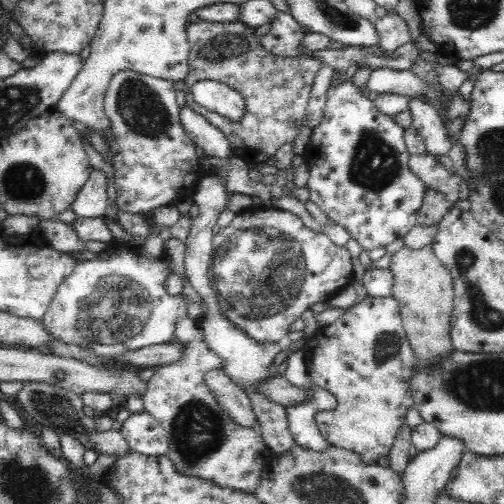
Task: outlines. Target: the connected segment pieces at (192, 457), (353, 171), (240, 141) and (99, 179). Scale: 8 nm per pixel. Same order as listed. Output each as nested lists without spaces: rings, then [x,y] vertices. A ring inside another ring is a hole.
[[[204,341],[189,342],[184,348],[180,360],[159,367],[146,381],[143,410],[164,427],[169,442],[167,455],[176,472],[210,481],[220,488],[254,495],[271,459],[262,435],[236,424],[208,388],[206,374],[225,370],[224,361]]]
[[[341,80],[328,92],[324,119],[312,130],[304,161],[310,167],[307,180],[311,201],[350,235],[366,252],[386,248],[396,240],[403,239],[417,226],[417,214],[423,205],[424,183],[409,169],[411,156],[404,145],[403,130],[390,116],[380,113],[372,100],[362,94],[362,88]]]
[[[202,20],[187,21],[185,26],[187,39],[189,42],[189,67],[190,72],[183,80],[180,87],[186,93],[187,105],[199,116],[202,116],[209,124],[220,130],[234,147],[236,157],[239,157],[247,164],[259,164],[269,157],[274,157],[275,153],[282,148],[286,142],[293,142],[302,130],[302,124],[306,120],[306,110],[310,102],[310,94],[313,80],[318,70],[322,68],[322,62],[312,57],[282,57],[274,56],[264,50],[260,45],[259,36],[254,35],[254,29],[236,22],[214,22]],[[199,80],[214,80],[221,84],[226,84],[230,89],[237,92],[244,98],[245,114],[238,121],[230,121],[222,115],[208,111],[200,107],[191,94],[191,89]]]
[[[94,169],[93,174],[76,194],[70,208],[77,218],[100,218],[106,210],[106,202],[108,202],[106,175]]]

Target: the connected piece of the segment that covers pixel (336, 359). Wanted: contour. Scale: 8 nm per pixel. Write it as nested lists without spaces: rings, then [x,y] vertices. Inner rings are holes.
[[[366,297],[360,304],[354,305],[349,311],[346,311],[336,322],[328,324],[328,326],[320,326],[317,331],[309,338],[304,338],[301,342],[301,347],[304,351],[304,360],[306,369],[312,382],[318,388],[326,389],[330,391],[334,397],[336,397],[336,406],[328,412],[318,413],[315,416],[317,427],[321,432],[321,435],[334,447],[348,449],[356,453],[360,459],[365,463],[372,464],[377,462],[380,456],[386,456],[389,454],[392,445],[394,444],[396,435],[399,433],[400,427],[406,423],[406,414],[412,408],[414,408],[414,401],[410,392],[411,378],[414,374],[414,353],[412,347],[406,339],[406,333],[401,321],[401,312],[399,309],[398,301],[392,297],[386,298],[374,298]]]

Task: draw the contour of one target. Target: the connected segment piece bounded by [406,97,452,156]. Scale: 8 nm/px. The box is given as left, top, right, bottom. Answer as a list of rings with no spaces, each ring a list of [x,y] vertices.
[[[424,97],[409,98],[407,110],[412,115],[412,127],[418,130],[425,141],[430,155],[448,155],[452,143],[448,139],[445,124],[441,120],[436,107]]]

